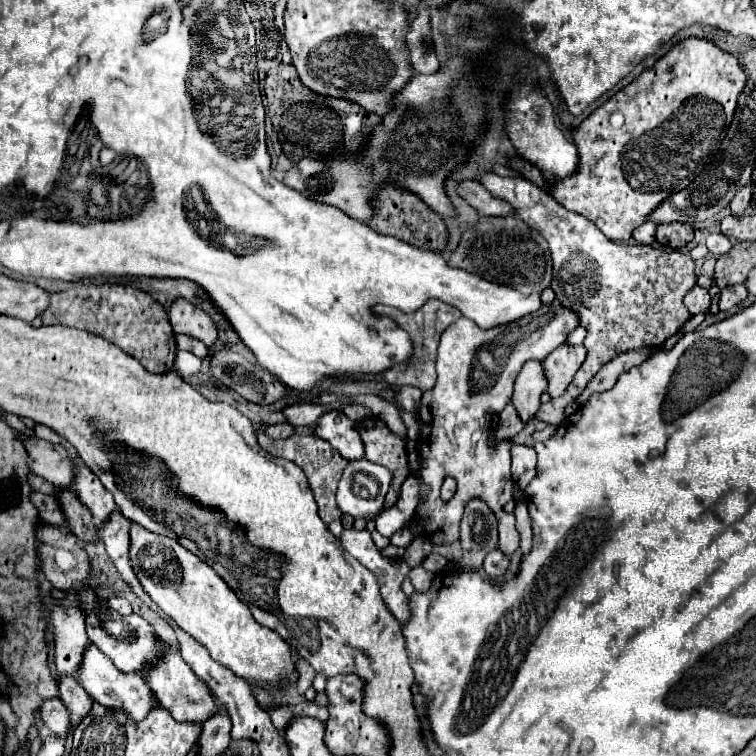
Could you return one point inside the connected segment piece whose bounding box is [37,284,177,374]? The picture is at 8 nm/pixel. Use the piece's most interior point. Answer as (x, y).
(131, 319)

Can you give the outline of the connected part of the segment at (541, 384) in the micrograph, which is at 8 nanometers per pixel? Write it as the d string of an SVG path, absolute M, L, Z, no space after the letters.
M537 360L525 362L515 380L515 388L513 388L513 396L511 396L511 404L515 406L521 422L525 422L525 424L531 422L531 418L535 416L535 412L541 406L539 396L545 392L545 388L547 388L547 380L545 380L541 362L537 362Z

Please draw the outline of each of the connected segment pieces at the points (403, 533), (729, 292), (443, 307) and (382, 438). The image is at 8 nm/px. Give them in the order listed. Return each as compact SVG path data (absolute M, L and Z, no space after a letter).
M404 528L390 538L390 543L398 547L408 547L414 539L415 536L412 530L410 528Z
M737 284L737 286L727 286L721 290L721 300L719 300L719 312L729 312L731 308L739 306L741 302L745 302L747 298L747 288L745 284Z
M425 302L425 306L421 306L417 312L413 314L403 314L401 310L397 308L391 308L391 306L377 306L375 308L379 314L385 314L389 318L393 318L401 328L405 328L413 340L413 346L415 346L415 352L413 352L413 360L405 366L393 366L391 370L383 372L383 378L391 384L391 386L401 386L401 384L407 384L407 386L417 386L421 388L421 392L427 392L431 390L431 386L435 386L435 360L437 360L437 344L439 344L439 336L443 334L443 330L453 324L455 320L461 318L461 312L455 310L453 306L447 306L445 302Z
M379 418L363 420L357 430L359 430L361 440L365 444L365 458L369 462L387 466L387 470L391 470L391 474L393 474L389 492L385 496L385 506L383 506L383 508L389 508L395 504L399 488L401 488L403 480L409 476L405 440L395 436L387 428L387 424Z

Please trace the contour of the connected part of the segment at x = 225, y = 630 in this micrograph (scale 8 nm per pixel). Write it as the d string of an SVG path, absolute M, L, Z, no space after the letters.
M139 524L131 526L131 564L133 550L141 550L141 558L145 556L145 562L135 566L135 574L145 592L167 616L177 622L179 628L199 640L215 662L249 682L269 684L275 690L289 688L297 682L299 672L295 668L289 644L273 630L259 626L251 618L249 608L233 594L233 590L209 564L201 562L177 540L165 540L163 536L147 532Z

